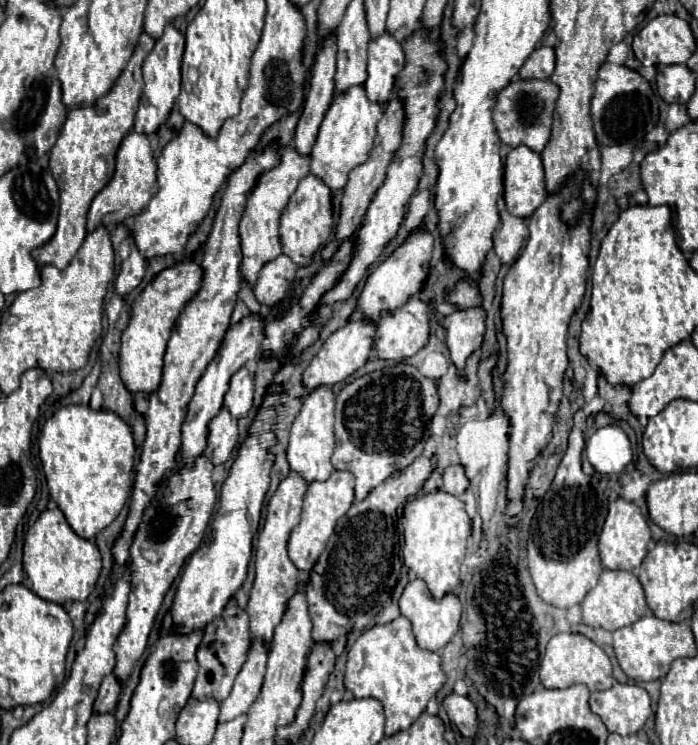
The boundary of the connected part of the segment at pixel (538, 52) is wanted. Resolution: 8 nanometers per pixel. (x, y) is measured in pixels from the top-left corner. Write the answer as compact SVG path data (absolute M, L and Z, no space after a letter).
M537 47L519 69L521 79L549 79L555 69L555 51L551 47Z

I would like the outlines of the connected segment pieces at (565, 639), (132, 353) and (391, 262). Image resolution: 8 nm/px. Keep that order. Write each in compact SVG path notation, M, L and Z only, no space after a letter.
M557 633L547 643L547 653L541 661L541 683L547 689L565 689L575 683L583 683L589 687L589 691L603 691L613 685L613 671L611 661L605 655L605 651L587 639L581 633Z
M183 261L157 273L151 279L151 283L143 289L143 293L133 301L129 325L121 335L121 353L119 353L121 379L131 393L143 391L145 395L151 395L157 391L161 383L165 345L169 341L171 329L183 307L199 291L201 279L203 279L201 265L197 265L195 261Z
M415 229L409 233L405 243L397 247L385 261L381 261L367 277L365 289L359 297L359 309L363 311L363 317L367 321L377 321L381 313L395 311L401 307L411 295L417 295L427 279L429 273L429 261L433 253L433 235L425 229Z

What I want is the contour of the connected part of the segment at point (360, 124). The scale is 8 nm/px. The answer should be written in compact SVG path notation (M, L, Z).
M363 85L349 87L343 93L337 93L333 97L333 103L325 113L325 119L317 133L317 141L311 151L311 159L313 159L311 173L315 177L319 177L331 191L343 189L347 183L349 171L367 161L375 135L377 135L375 127L377 127L377 121L381 119L381 115L383 115L381 103L369 101Z

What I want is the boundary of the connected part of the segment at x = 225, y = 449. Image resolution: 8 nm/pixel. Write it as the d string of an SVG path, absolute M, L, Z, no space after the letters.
M223 407L209 423L209 437L205 455L215 463L225 463L237 445L237 419Z

